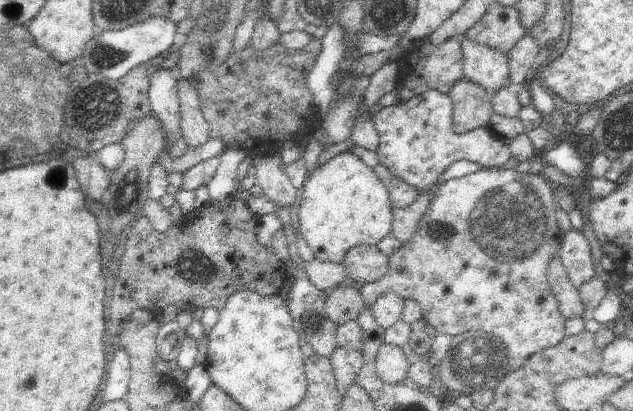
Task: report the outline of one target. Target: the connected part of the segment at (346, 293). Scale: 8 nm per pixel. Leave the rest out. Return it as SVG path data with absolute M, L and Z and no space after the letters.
M338 285L328 295L323 310L328 319L340 326L345 322L356 320L364 306L359 288Z

